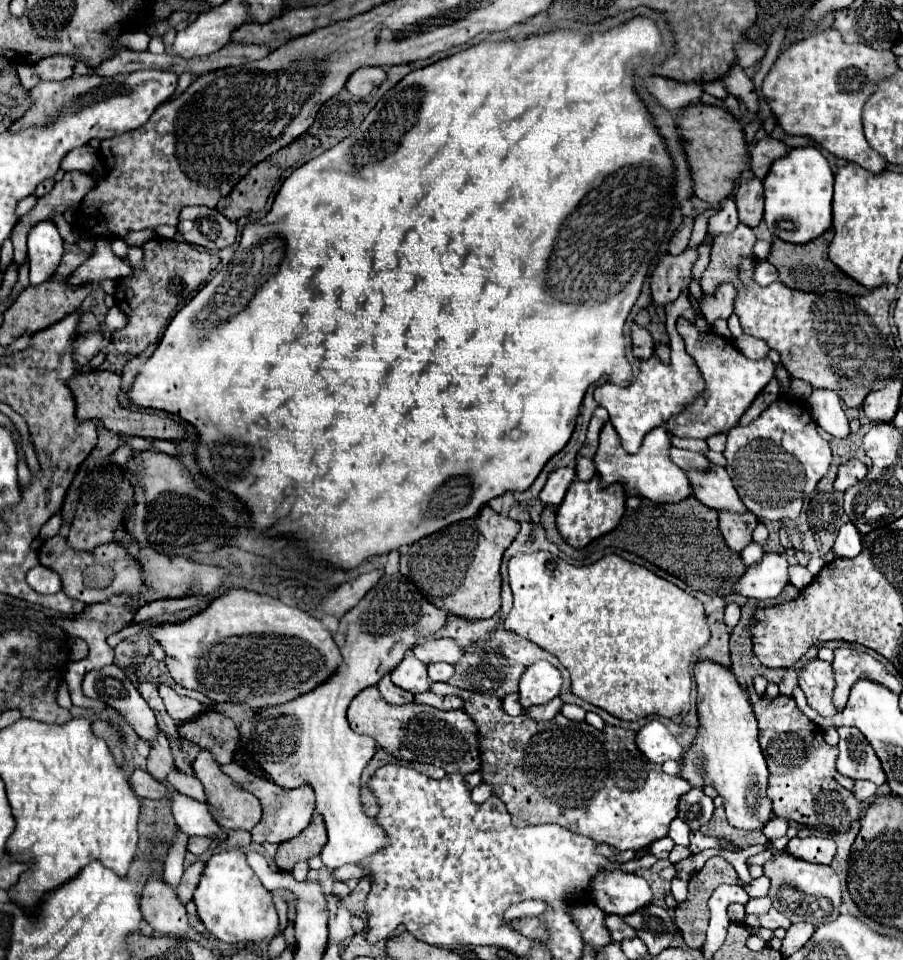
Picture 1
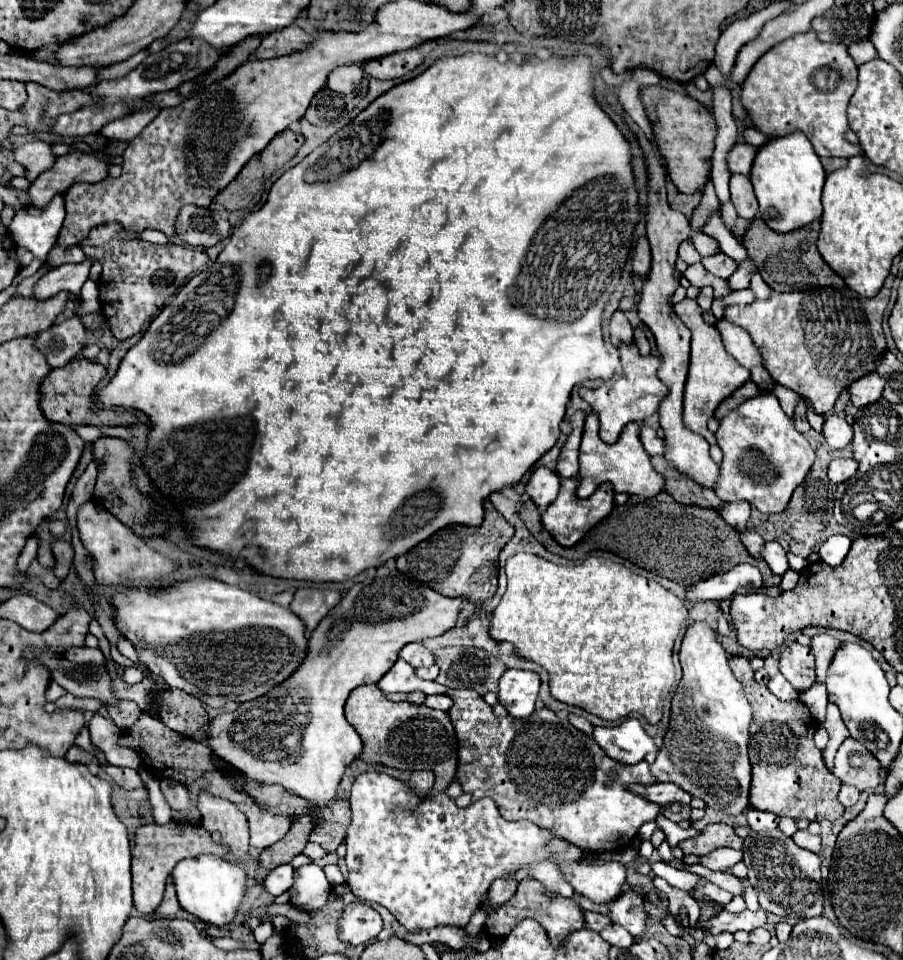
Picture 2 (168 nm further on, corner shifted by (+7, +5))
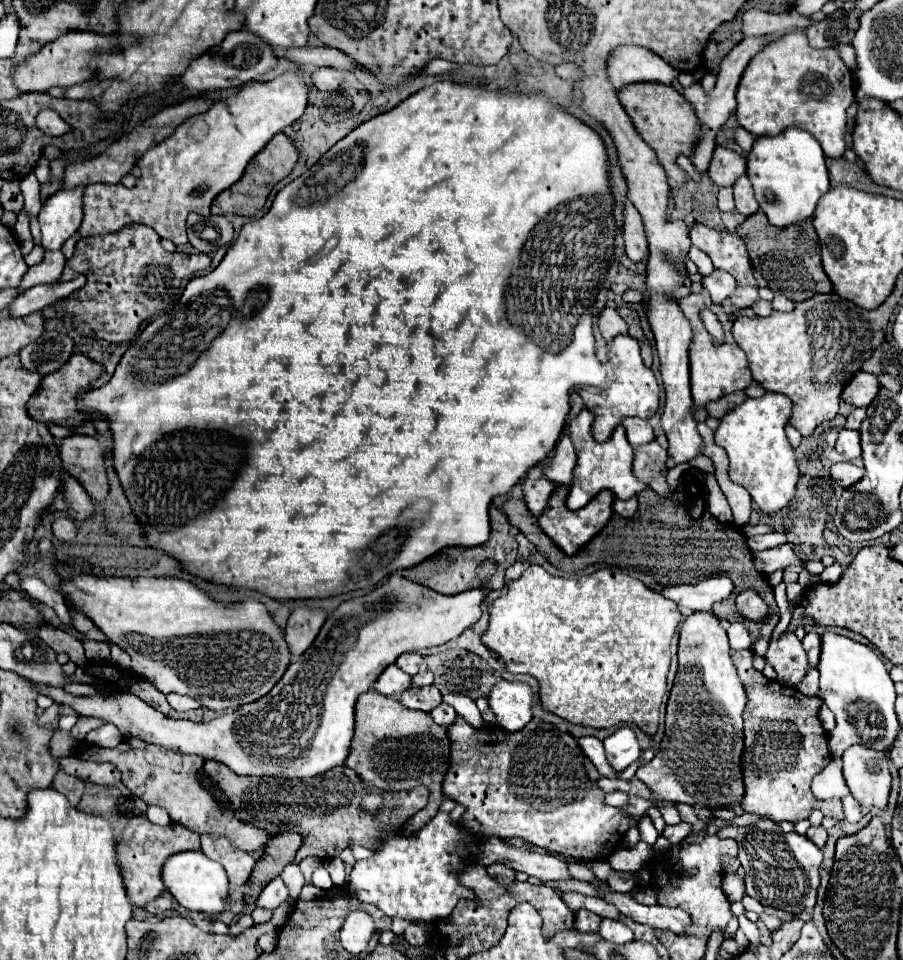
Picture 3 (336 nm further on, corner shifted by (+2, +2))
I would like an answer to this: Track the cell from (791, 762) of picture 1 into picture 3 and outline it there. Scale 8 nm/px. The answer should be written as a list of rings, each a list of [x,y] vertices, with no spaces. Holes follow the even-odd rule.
[[[740,650],[732,654],[738,676],[746,688],[748,704],[744,718],[744,754],[742,772],[746,784],[746,796],[742,800],[744,812],[770,816],[774,822],[800,822],[810,816],[812,810],[822,810],[824,816],[844,820],[842,804],[838,798],[816,800],[810,792],[812,778],[830,764],[826,730],[818,720],[822,706],[820,698],[800,694],[796,688],[768,680],[752,666],[752,652]]]

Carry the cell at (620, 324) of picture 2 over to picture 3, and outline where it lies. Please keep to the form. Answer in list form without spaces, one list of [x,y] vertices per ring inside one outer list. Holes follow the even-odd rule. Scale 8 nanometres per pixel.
[[[614,308],[602,310],[602,314],[598,318],[598,326],[600,326],[600,332],[606,338],[606,342],[612,342],[620,334],[628,334],[626,320],[622,320],[622,316]]]

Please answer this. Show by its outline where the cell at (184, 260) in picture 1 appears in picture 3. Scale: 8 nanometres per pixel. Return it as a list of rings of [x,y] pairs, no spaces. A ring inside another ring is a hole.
[[[130,224],[114,234],[96,234],[82,238],[76,244],[74,256],[66,260],[60,280],[70,280],[86,274],[86,284],[66,300],[56,304],[62,314],[74,316],[74,328],[80,334],[96,332],[98,338],[108,342],[130,342],[138,336],[142,324],[150,322],[158,312],[176,304],[186,288],[186,280],[210,268],[208,254],[182,254],[166,252],[160,246],[160,236],[140,224]]]

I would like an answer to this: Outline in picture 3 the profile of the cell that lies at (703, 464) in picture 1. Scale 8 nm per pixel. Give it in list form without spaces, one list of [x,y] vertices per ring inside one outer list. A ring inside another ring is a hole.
[[[630,418],[630,420],[624,420],[622,426],[626,428],[626,436],[628,436],[628,442],[632,444],[632,448],[640,448],[654,440],[654,430],[646,420]]]

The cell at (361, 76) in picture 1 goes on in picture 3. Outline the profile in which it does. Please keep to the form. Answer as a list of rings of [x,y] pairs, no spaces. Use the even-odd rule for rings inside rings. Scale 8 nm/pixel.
[[[320,68],[312,74],[312,84],[324,92],[340,90],[342,82],[344,82],[344,72],[336,68]]]

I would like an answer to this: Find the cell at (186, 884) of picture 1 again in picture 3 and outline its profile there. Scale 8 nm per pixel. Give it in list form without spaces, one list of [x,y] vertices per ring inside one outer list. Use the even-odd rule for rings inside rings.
[[[164,894],[164,896],[156,898],[154,902],[146,904],[144,910],[148,910],[148,912],[154,914],[154,916],[160,916],[160,914],[164,914],[164,912],[174,912],[174,898],[172,898],[170,894]]]

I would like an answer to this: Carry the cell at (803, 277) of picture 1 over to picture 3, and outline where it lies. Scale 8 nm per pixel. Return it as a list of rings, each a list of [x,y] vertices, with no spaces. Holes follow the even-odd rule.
[[[758,210],[738,226],[738,234],[748,246],[752,266],[758,268],[770,290],[778,290],[792,302],[802,302],[818,292],[832,292],[832,282],[826,276],[820,260],[820,242],[812,224],[794,224],[790,228],[774,228]]]

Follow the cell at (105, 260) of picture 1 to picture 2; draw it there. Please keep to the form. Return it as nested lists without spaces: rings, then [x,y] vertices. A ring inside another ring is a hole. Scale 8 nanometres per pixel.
[[[91,259],[85,263],[65,263],[57,269],[47,271],[33,287],[33,297],[37,299],[49,299],[57,295],[59,291],[65,291],[69,295],[79,295],[81,285],[87,281],[91,269]]]

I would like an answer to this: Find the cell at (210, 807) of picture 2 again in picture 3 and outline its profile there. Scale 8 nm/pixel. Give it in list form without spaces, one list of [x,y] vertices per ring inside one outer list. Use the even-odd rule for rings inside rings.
[[[202,834],[202,852],[226,868],[230,878],[230,888],[244,884],[250,878],[252,868],[256,864],[250,852],[244,852],[234,844],[230,844],[226,836]]]

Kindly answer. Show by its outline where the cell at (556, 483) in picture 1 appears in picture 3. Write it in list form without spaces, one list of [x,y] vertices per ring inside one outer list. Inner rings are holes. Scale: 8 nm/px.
[[[526,478],[522,488],[524,488],[524,500],[526,500],[530,512],[534,516],[540,516],[554,492],[554,482],[546,480],[546,478],[536,478],[536,480]]]

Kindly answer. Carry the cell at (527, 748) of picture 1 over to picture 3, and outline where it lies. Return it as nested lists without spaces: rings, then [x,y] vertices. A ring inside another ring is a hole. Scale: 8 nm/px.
[[[456,716],[454,724],[448,726],[448,736],[452,742],[452,754],[444,794],[466,806],[460,822],[480,836],[518,836],[564,858],[600,860],[604,858],[608,844],[612,844],[612,850],[616,850],[616,846],[622,844],[628,828],[638,826],[640,822],[638,818],[628,816],[622,808],[614,808],[604,802],[604,792],[598,786],[600,772],[582,752],[578,740],[568,732],[548,726],[548,722],[534,718],[522,730],[508,732],[498,726],[474,728],[462,716]]]

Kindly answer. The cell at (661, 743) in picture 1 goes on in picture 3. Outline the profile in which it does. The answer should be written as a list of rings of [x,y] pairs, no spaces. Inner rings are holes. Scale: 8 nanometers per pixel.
[[[622,726],[614,734],[604,738],[604,750],[610,766],[618,772],[628,768],[642,754],[638,738],[630,726]]]

